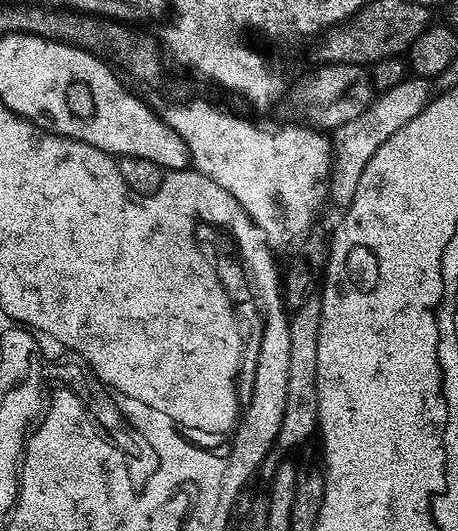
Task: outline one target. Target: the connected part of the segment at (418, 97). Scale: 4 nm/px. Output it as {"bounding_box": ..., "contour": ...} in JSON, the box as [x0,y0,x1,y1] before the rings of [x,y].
{"bounding_box":[330,77,434,209],"contour":[[[409,77],[398,89],[383,92],[375,103],[362,113],[350,125],[341,127],[334,135],[334,158],[332,161],[332,178],[330,180],[330,199],[340,209],[347,209],[354,201],[354,193],[358,193],[358,184],[362,181],[362,173],[366,173],[366,165],[374,161],[374,153],[398,133],[398,129],[406,129],[414,117],[418,117],[427,109],[434,98],[433,80],[423,77]]]}

